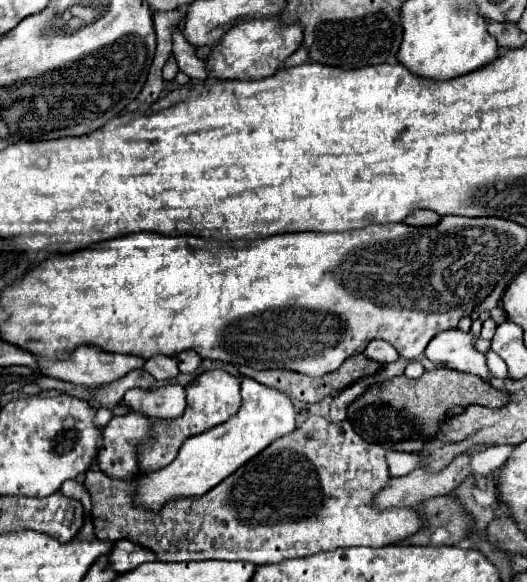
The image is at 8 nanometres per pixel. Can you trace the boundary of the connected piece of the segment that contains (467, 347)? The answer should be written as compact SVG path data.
M459 329L443 331L431 339L425 355L433 363L445 363L451 369L473 373L485 381L489 379L485 355L475 351L471 333L461 333Z

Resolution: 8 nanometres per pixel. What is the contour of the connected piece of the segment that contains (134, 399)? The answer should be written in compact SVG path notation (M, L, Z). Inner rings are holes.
M167 385L153 391L129 389L123 401L129 409L143 411L159 419L177 419L187 409L187 395L181 385Z

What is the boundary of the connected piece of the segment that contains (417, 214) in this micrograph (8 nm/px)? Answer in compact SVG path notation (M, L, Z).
M413 211L413 213L405 219L405 223L407 223L407 225L421 227L421 225L435 225L439 219L441 219L441 217L439 217L437 213L433 213L433 211Z

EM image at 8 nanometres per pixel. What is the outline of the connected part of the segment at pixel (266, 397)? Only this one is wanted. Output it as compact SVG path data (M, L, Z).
M243 377L241 397L243 401L237 415L233 415L229 421L205 433L189 437L181 445L171 465L139 477L139 489L137 489L137 501L135 501L137 505L149 507L149 509L161 509L161 505L169 499L203 495L209 489L213 489L217 483L221 483L225 477L229 477L237 467L245 465L249 459L261 453L275 439L295 431L293 403L283 391L267 387L255 379Z

